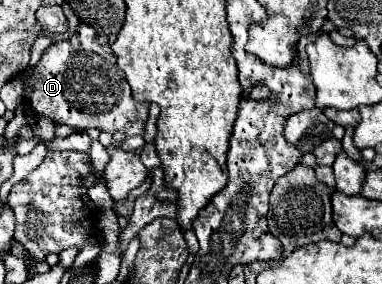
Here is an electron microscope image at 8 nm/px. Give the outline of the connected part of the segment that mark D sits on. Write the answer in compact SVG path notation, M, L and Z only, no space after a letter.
M80 25L76 33L60 43L50 45L40 61L20 75L26 105L36 115L50 117L56 125L68 125L76 131L100 129L108 133L122 131L126 137L144 135L148 121L148 103L132 97L124 71L116 63L108 37L90 25Z

